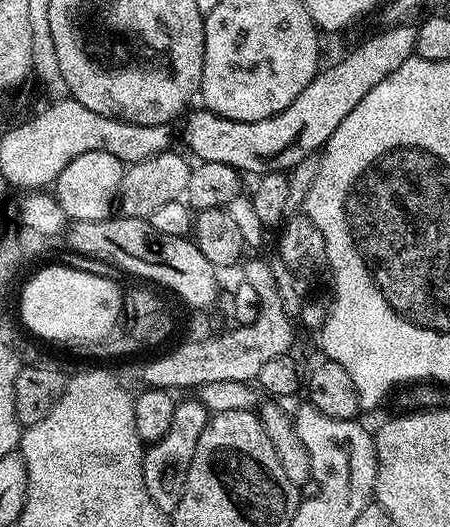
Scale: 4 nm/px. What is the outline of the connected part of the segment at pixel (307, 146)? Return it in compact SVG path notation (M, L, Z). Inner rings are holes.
M409 22L389 26L378 36L369 36L358 48L353 48L334 68L322 67L317 77L306 86L303 94L279 114L259 122L235 122L208 110L190 111L184 117L185 140L198 161L223 162L238 173L288 173L289 168L301 164L309 155L320 153L335 134L339 122L383 82L403 62L414 59L416 27ZM190 115L190 116L189 116ZM189 116L189 117L188 117Z

